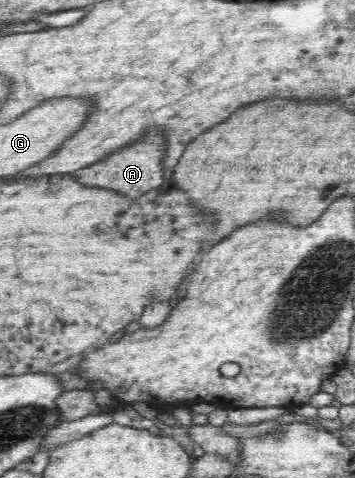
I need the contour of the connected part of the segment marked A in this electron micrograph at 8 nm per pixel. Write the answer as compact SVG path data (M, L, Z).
M152 131L148 137L142 137L134 145L120 147L118 151L110 153L108 157L88 165L82 169L73 172L73 177L78 183L86 187L99 187L108 191L116 191L124 197L136 199L142 197L145 192L156 187L160 187L166 179L163 176L162 159L165 151L165 139L162 137L162 131Z

